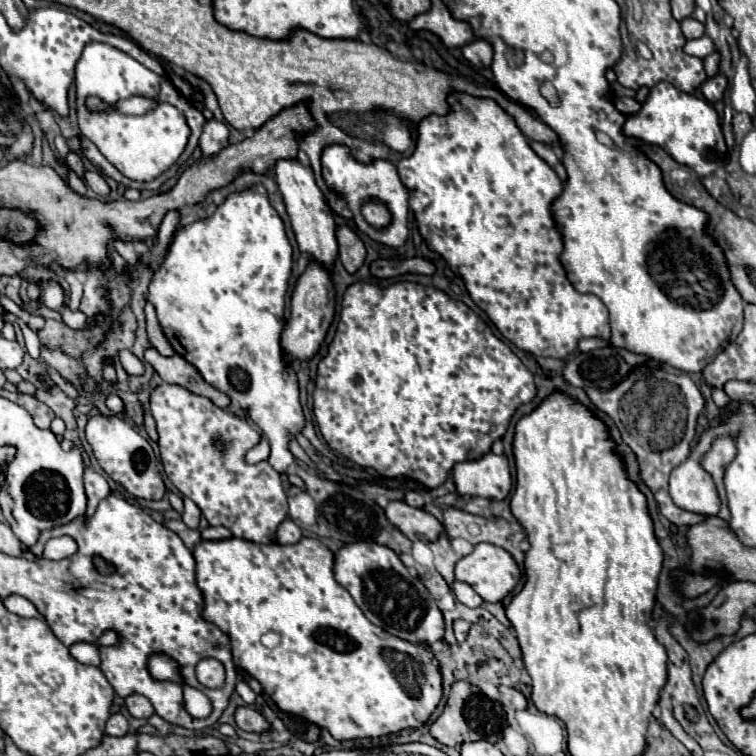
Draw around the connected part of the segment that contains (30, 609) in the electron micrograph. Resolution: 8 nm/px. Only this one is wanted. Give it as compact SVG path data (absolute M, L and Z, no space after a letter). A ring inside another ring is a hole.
M11 596L11 612L19 614L19 616L27 616L27 618L41 618L41 614L37 612L37 608L23 596Z

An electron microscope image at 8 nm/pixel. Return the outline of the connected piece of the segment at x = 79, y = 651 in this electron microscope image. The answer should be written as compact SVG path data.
M77 642L69 648L71 656L81 662L81 664L91 664L91 666L99 666L99 644L97 642Z

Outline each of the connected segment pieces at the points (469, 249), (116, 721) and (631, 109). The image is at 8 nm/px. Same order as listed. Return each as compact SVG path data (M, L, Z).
M451 94L449 96L449 114L447 116L429 116L419 124L419 138L417 138L417 146L415 152L409 158L403 158L397 164L399 176L405 182L405 186L411 190L411 198L409 198L409 208L415 216L417 228L423 236L423 240L427 242L429 250L441 254L445 258L445 262L449 264L449 268L459 274L467 286L467 292L471 294L473 302L483 308L483 312L491 318L491 322L497 326L497 330L509 340L513 342L517 348L531 352L535 356L549 356L549 358L567 358L569 354L573 354L577 350L577 342L579 338L585 336L597 336L607 340L611 330L609 330L609 312L605 308L605 304L591 294L581 294L577 292L571 282L567 280L567 274L559 262L559 256L563 252L563 236L561 236L561 228L555 222L551 204L553 200L563 192L563 182L559 180L559 176L553 172L551 166L547 166L547 162L543 162L527 144L527 138L523 136L523 132L517 128L517 124L513 122L513 118L501 110L493 100L487 98L475 98L469 94Z
M113 714L109 720L107 720L107 728L105 732L109 736L125 736L129 732L129 724L125 720L123 714Z
M629 97L617 98L614 103L617 110L626 115L638 112L641 108L641 104L638 101Z

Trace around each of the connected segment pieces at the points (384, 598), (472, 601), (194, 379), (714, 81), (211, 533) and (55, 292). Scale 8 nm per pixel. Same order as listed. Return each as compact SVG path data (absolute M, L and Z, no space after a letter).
M353 542L335 554L335 580L353 596L363 614L389 634L413 644L433 644L443 640L445 622L429 590L413 578L399 556L375 542Z
M453 582L451 584L451 590L453 590L453 594L457 596L457 600L459 602L463 602L465 606L469 606L469 608L477 608L477 606L481 606L481 596L469 586L469 584L465 584L465 582Z
M149 348L149 350L145 350L145 360L155 368L155 372L165 382L185 386L189 392L209 398L219 408L227 408L229 406L229 398L223 392L219 392L213 386L209 386L207 382L203 382L201 374L187 360L183 360L179 354L161 356L155 348Z
M715 74L715 76L707 78L707 80L701 84L701 92L703 92L703 96L705 96L709 102L721 100L725 88L727 88L727 78L725 78L723 74Z
M209 526L209 528L201 530L203 540L223 540L223 538L229 538L229 536L231 536L231 532L227 528L223 528L223 526L217 526L217 528Z
M41 278L41 280L37 280L37 284L39 284L39 292L41 292L39 294L41 304L45 304L47 308L51 308L55 312L61 312L63 308L67 308L65 306L65 292L63 292L59 282Z

